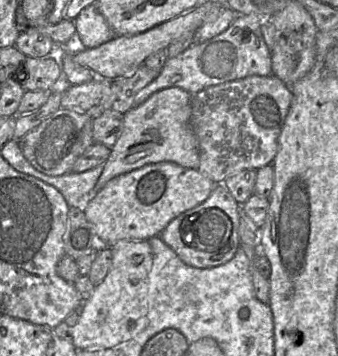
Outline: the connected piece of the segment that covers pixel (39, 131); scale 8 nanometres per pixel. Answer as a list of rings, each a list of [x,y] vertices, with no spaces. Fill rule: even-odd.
[[[60,108],[19,140],[24,157],[38,171],[49,176],[72,172],[78,157],[93,145],[93,118],[85,112]]]

